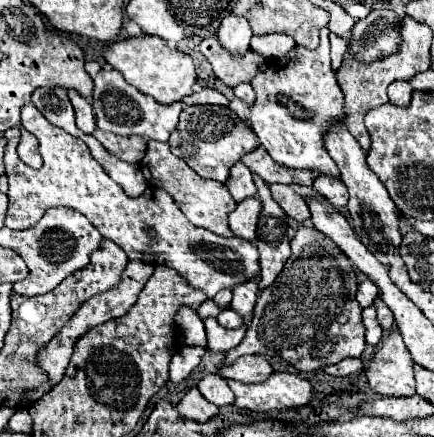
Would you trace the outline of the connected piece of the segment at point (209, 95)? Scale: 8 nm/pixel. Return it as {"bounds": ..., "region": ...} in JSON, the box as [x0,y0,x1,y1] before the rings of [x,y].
{"bounds":[182,88,230,106],"region":[[[210,88],[194,92],[194,94],[186,96],[182,102],[184,104],[218,104],[218,106],[230,106],[230,100],[224,94],[220,94],[216,90],[210,90]]]}

